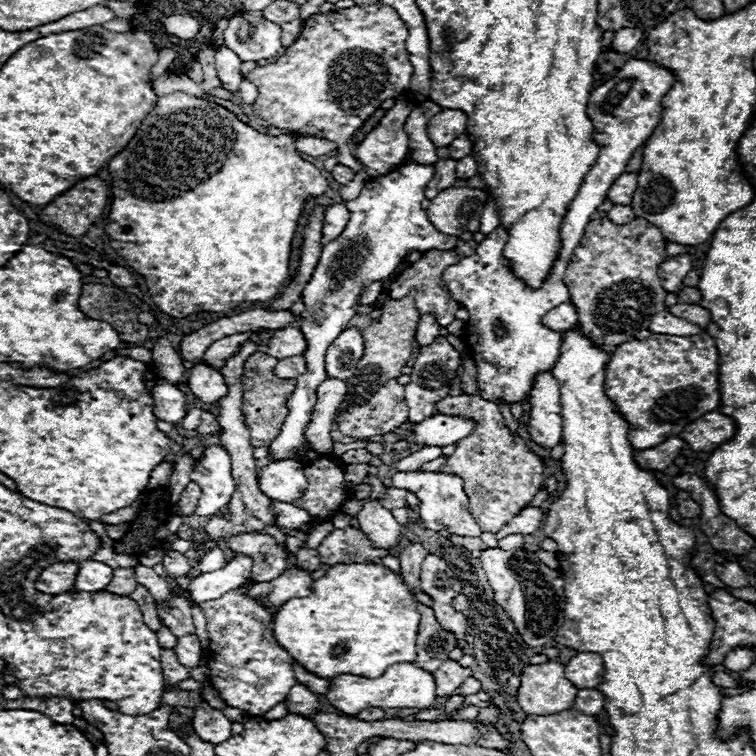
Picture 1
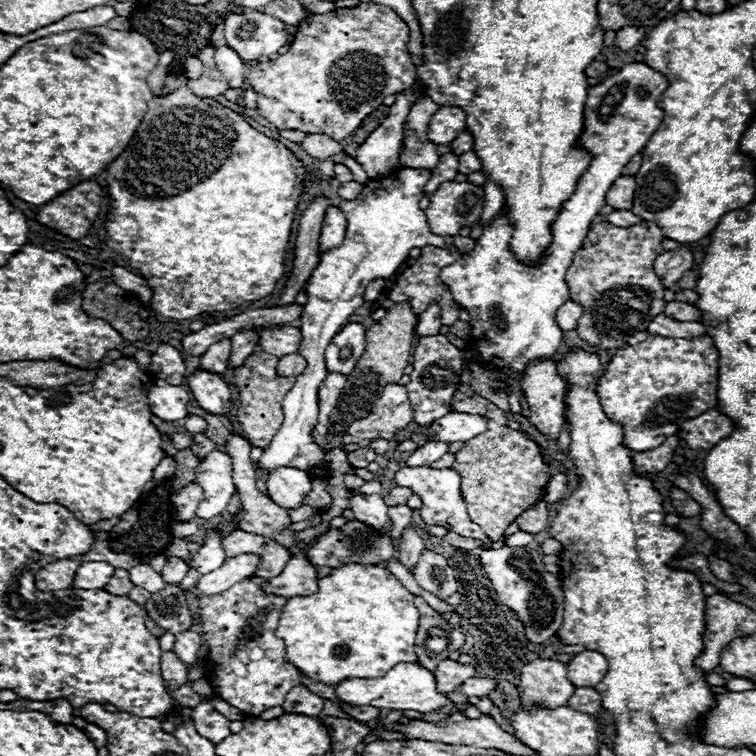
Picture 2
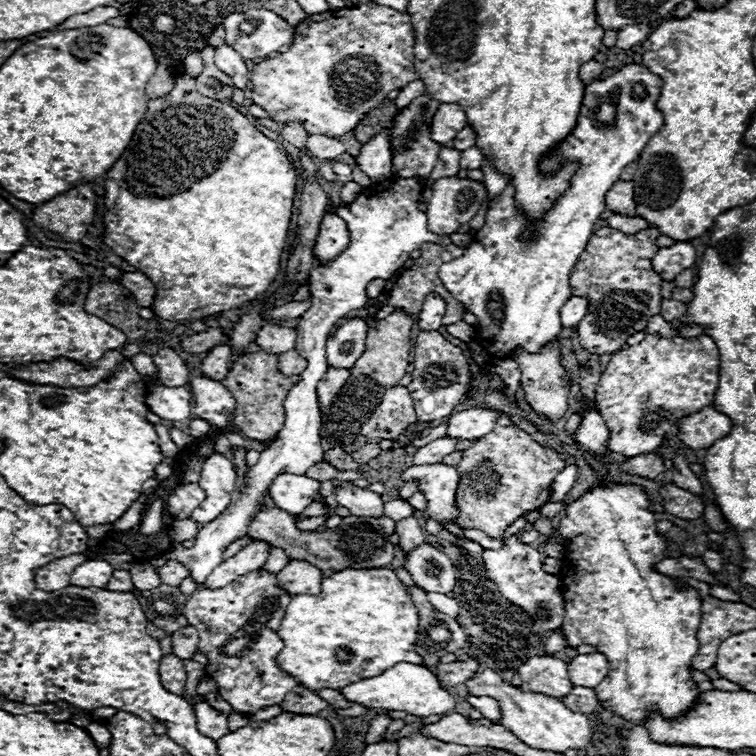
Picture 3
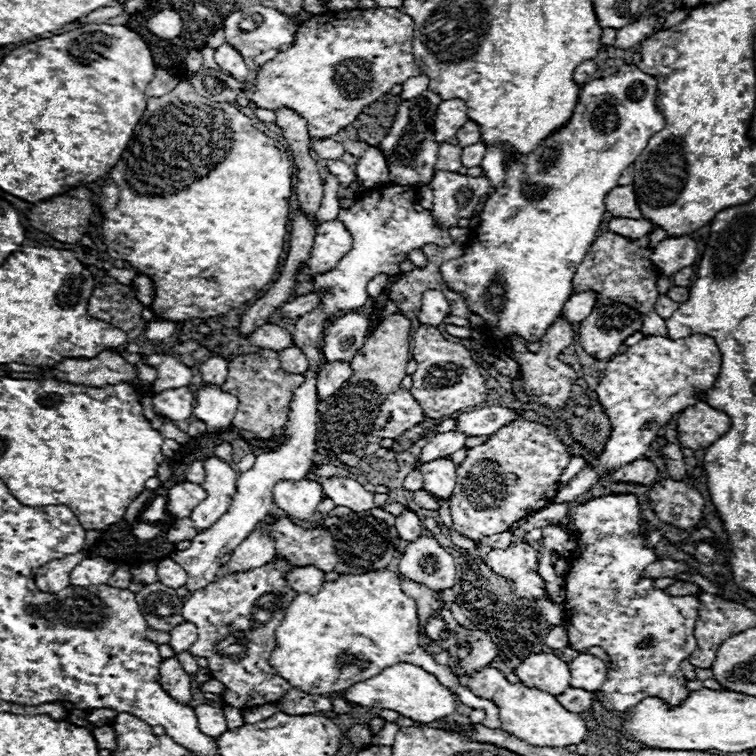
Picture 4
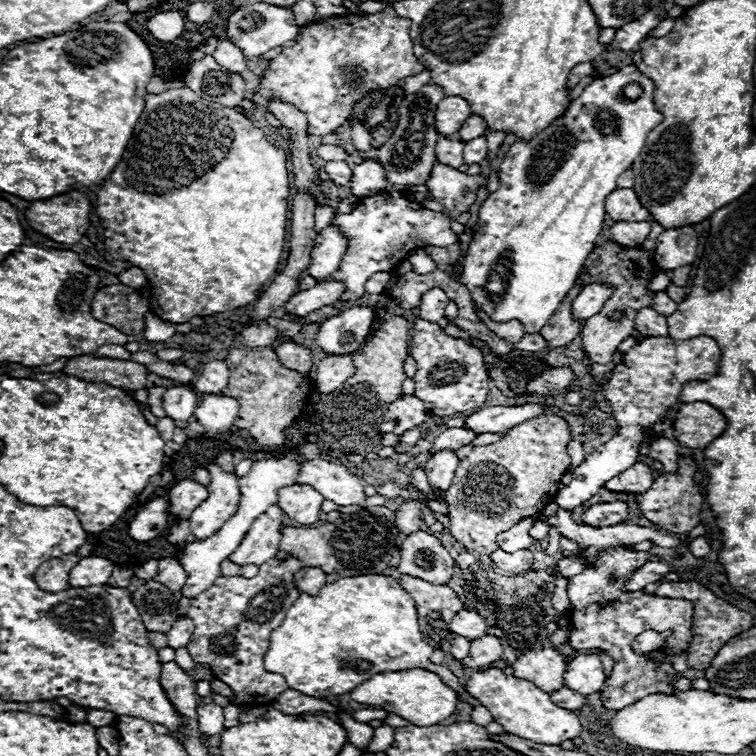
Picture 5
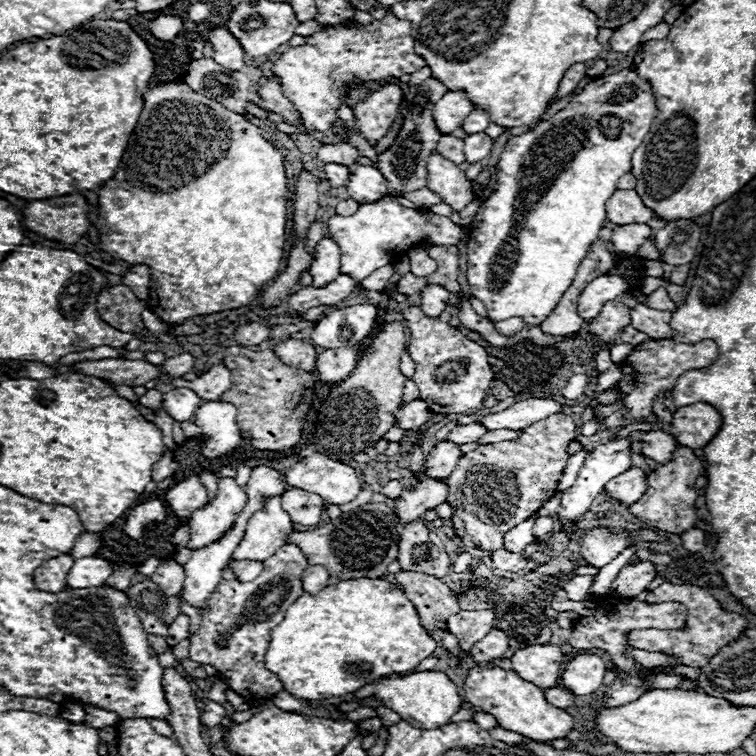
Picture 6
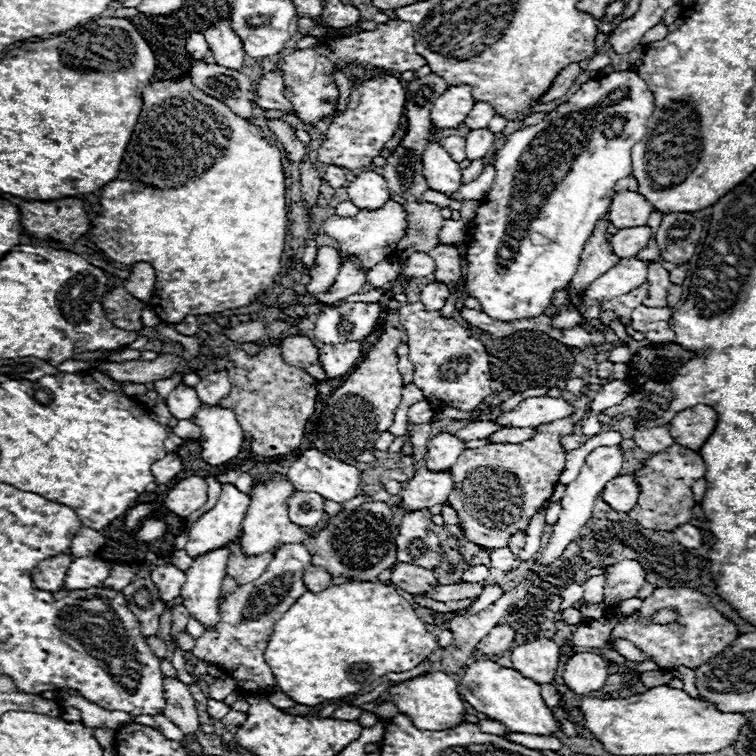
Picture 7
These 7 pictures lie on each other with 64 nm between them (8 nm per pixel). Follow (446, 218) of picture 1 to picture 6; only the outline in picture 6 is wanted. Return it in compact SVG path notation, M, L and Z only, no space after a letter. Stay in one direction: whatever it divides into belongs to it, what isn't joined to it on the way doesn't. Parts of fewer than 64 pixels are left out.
M434 150L432 158L428 158L428 184L426 186L432 192L436 192L454 212L460 212L466 206L460 202L474 200L470 192L472 182L468 182L464 172L454 162L448 162L438 150Z

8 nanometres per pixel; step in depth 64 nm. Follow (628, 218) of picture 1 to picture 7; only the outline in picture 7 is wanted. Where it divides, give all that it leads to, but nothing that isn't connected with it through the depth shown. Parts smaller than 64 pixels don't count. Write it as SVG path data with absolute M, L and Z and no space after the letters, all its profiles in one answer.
M638 226L638 228L616 230L616 234L610 240L610 246L618 258L630 258L636 256L642 248L646 248L648 240L650 240L650 228Z

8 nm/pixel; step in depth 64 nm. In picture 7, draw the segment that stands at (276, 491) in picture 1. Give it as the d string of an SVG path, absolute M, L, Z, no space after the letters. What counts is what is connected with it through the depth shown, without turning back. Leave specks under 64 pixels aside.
M296 492L288 500L288 512L294 524L312 528L324 516L324 498L316 492Z

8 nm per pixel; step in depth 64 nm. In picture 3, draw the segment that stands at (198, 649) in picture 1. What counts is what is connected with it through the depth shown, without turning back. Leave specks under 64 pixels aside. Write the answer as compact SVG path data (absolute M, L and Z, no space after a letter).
M186 626L180 628L172 634L172 654L176 654L178 658L186 660L186 658L194 658L198 648L198 630L194 626Z

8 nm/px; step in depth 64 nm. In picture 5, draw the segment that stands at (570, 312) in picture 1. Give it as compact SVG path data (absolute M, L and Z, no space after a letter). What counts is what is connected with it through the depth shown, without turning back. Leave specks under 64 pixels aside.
M590 284L584 286L582 292L572 302L572 312L578 320L592 318L592 314L600 312L600 306L604 306L604 300L608 300L614 294L612 284Z

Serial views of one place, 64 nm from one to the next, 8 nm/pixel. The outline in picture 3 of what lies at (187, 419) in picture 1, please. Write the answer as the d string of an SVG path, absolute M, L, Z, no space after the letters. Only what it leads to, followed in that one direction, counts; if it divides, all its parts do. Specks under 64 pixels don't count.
M200 418L190 420L190 436L202 438L202 436L206 436L208 432L210 432L210 424L208 424L208 422L204 422L204 420L200 420Z

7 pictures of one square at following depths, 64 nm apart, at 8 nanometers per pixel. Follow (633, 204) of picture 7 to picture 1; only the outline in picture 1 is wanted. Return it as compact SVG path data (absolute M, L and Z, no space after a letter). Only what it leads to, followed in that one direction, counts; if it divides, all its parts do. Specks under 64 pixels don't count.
M636 172L620 174L620 178L616 178L616 182L612 184L612 190L608 190L608 200L612 204L630 206L636 186L638 186L638 174Z

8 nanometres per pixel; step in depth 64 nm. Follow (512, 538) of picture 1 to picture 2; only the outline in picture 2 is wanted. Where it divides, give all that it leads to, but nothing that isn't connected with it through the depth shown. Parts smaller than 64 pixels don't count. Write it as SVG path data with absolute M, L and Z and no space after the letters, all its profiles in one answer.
M516 532L506 540L506 546L528 546L534 540L534 534L530 532Z

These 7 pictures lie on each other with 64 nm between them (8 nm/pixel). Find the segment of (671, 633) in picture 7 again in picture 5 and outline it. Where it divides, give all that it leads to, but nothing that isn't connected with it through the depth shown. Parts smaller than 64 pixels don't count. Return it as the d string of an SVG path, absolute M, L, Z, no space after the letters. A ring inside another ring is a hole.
M664 582L654 590L656 596L662 598L684 598L694 604L694 616L692 616L692 640L688 650L684 652L688 658L688 666L696 670L706 670L716 656L716 652L734 636L742 634L744 630L752 628L752 616L748 612L742 612L728 602L714 596L708 588L704 588L698 582ZM646 630L642 634L638 634L632 640L632 650L636 652L652 652L652 650L660 650L666 644L668 634L664 632L654 632L654 630Z

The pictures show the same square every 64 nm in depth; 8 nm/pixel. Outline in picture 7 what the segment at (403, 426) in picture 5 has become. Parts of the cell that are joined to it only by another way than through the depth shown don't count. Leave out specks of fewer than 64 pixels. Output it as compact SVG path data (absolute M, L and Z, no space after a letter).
M422 400L422 402L416 402L408 408L408 422L414 422L414 424L426 424L426 422L432 422L432 416L434 416L434 410L430 406L428 400Z

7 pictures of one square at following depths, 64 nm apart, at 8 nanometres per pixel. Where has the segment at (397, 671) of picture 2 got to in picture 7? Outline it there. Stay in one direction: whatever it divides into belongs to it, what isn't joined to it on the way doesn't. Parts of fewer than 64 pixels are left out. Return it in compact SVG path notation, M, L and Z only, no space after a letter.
M434 672L426 676L416 676L408 682L402 682L398 686L390 688L390 696L396 702L398 710L402 714L408 714L414 722L416 728L420 730L448 730L458 724L464 724L464 714L468 712L464 706L464 700L458 694L456 682L444 674L444 672Z

